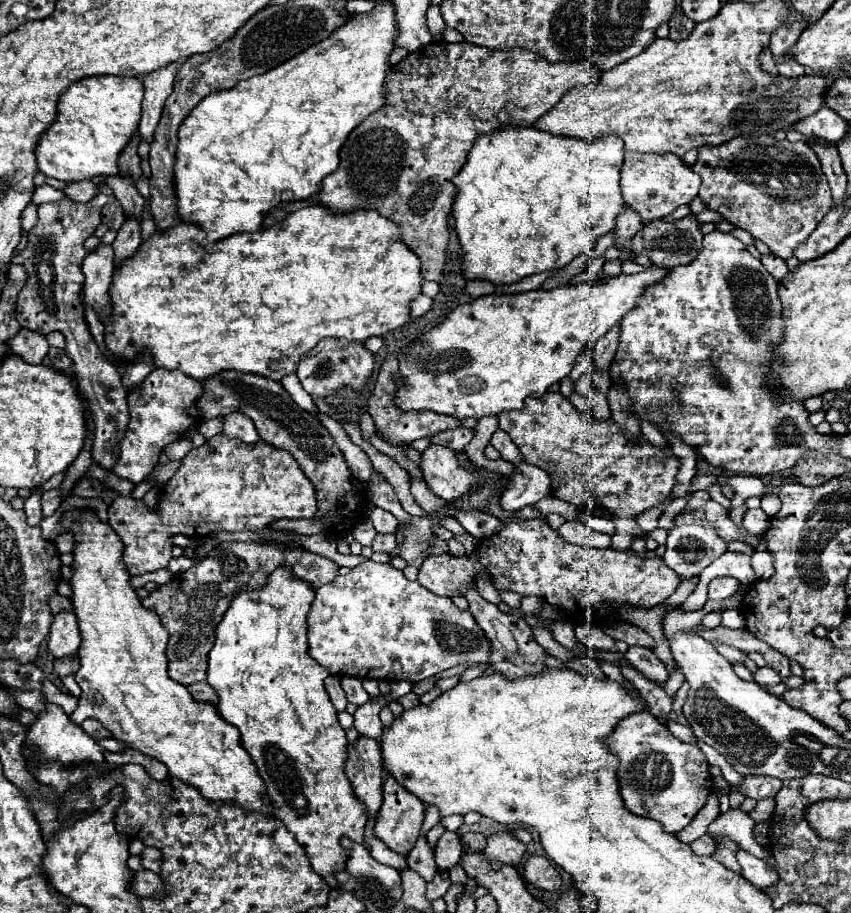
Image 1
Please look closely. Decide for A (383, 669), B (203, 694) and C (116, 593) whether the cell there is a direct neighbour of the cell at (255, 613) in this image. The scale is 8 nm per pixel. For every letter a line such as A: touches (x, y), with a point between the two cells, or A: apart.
A: touches (307, 638)
B: touches (212, 689)
C: touches (247, 754)

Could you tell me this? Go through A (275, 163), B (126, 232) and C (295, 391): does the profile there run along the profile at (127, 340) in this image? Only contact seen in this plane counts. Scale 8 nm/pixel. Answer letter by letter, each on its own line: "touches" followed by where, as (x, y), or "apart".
A: touches (222, 238)
B: touches (130, 256)
C: touches (285, 375)

